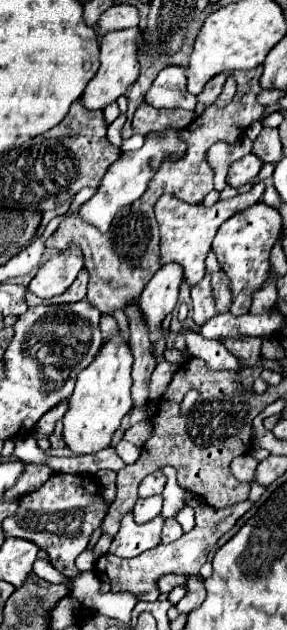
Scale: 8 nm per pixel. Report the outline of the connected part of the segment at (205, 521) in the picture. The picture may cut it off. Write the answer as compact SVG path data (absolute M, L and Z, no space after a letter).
M242 501L242 503L236 503L232 507L226 507L226 509L212 509L210 505L204 505L204 507L195 508L195 525L192 531L184 533L178 541L174 543L160 543L132 559L122 559L122 557L116 557L112 553L106 553L98 559L96 567L94 567L94 573L98 573L98 577L102 579L108 579L108 583L112 585L112 591L128 591L132 595L136 595L140 601L156 601L160 591L156 587L156 581L162 577L162 575L168 575L170 571L184 571L186 573L192 573L192 575L198 575L200 567L206 563L206 557L210 553L210 549L216 545L216 541L232 529L232 525L252 507L250 501Z

